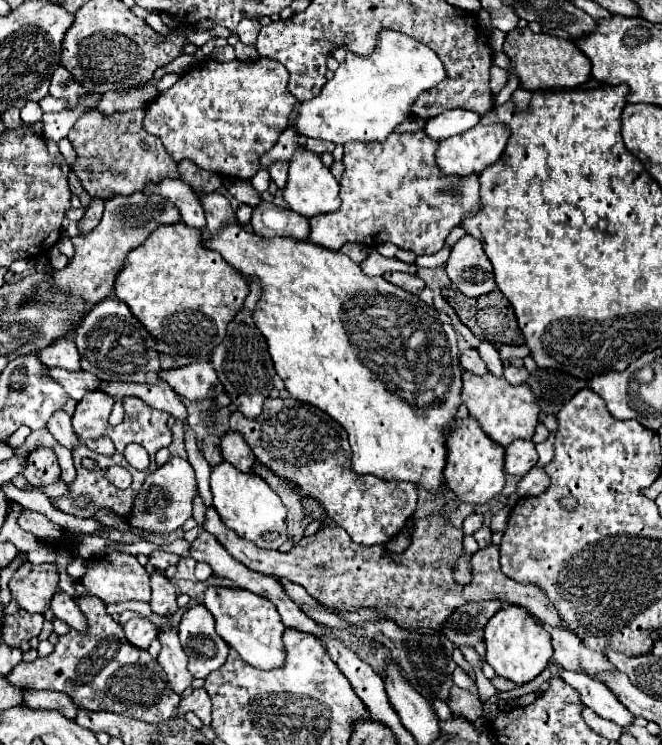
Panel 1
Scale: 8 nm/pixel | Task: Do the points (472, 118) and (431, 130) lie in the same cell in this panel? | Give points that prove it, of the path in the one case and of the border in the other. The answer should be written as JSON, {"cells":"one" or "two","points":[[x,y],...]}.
{"cells":"one","points":[[451,123]]}

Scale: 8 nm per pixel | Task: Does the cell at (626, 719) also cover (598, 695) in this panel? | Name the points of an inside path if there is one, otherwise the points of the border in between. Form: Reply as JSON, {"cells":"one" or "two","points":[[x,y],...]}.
{"cells":"one","points":[[615,707]]}

